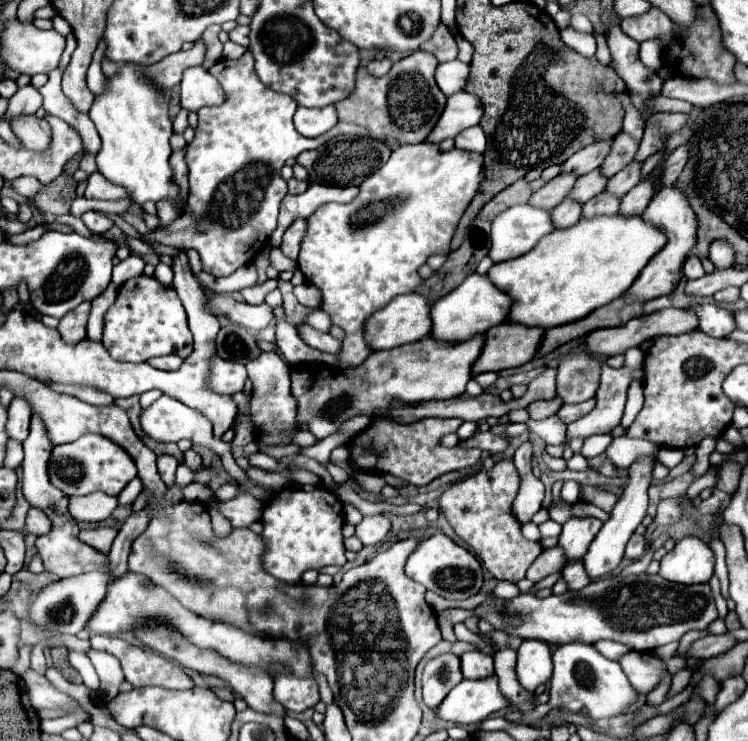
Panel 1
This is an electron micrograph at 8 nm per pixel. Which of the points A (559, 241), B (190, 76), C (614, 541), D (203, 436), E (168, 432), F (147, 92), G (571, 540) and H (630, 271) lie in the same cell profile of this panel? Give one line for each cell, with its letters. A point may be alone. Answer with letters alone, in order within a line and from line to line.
A H
B
C
D E
F
G

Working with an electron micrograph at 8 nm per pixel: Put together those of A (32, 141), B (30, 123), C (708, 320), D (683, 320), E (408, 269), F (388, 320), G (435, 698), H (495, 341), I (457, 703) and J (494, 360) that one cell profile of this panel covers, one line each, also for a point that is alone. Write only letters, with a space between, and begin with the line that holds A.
A B
C
D
E
F
G
H J
I

